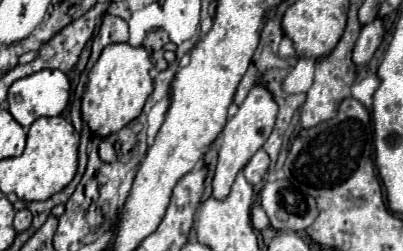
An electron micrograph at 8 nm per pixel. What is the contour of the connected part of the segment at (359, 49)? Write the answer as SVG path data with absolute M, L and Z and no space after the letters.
M374 19L372 23L362 27L360 37L358 37L358 41L354 45L354 51L352 51L352 61L354 61L356 67L362 67L372 59L372 55L378 49L382 37L384 37L384 29L382 29L380 19Z

